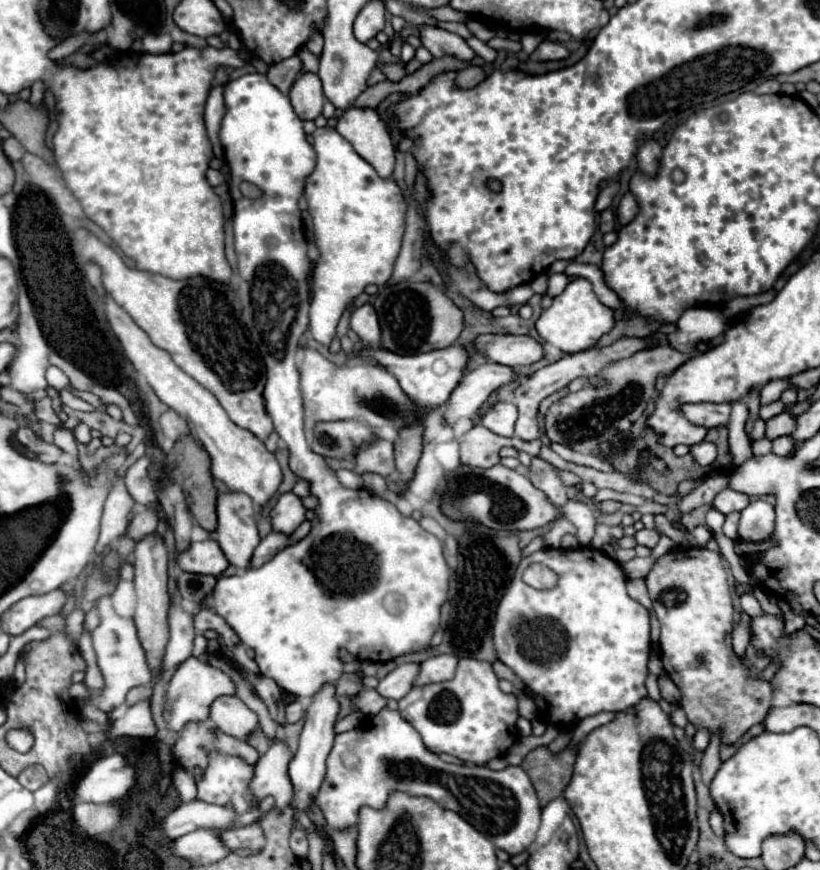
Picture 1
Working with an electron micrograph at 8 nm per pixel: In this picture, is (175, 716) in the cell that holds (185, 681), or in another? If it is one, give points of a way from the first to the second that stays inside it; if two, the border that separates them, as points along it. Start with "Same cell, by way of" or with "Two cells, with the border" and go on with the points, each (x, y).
Same cell, by way of (177, 714)

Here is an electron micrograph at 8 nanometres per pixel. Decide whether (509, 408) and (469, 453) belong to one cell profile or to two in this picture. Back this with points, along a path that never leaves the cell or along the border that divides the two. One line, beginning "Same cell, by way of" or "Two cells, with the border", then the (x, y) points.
Two cells, with the border (479, 422), (484, 427), (490, 429), (490, 431), (493, 431), (496, 435), (501, 435), (502, 437), (507, 438), (512, 438), (514, 436)

